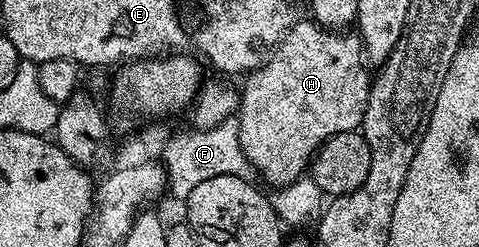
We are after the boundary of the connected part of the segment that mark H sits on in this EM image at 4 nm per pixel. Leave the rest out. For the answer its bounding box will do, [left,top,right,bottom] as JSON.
[236,20,371,188]

